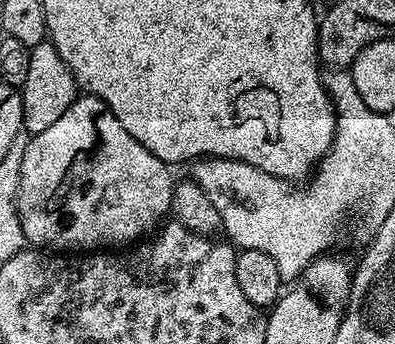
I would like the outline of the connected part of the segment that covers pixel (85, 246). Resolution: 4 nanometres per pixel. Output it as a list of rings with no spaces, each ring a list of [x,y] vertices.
[[[77,95],[70,110],[66,110],[66,114],[62,114],[62,118],[58,118],[58,122],[54,122],[54,126],[35,133],[29,139],[28,145],[24,147],[16,213],[21,220],[25,241],[37,249],[51,250],[56,254],[88,254],[96,249],[120,250],[125,246],[135,245],[137,242],[143,241],[149,234],[155,233],[165,219],[163,216],[169,215],[172,207],[174,179],[172,180],[172,176],[168,172],[171,172],[169,165],[159,160],[154,154],[150,154],[150,150],[146,150],[146,146],[142,146],[142,142],[130,138],[129,132],[122,127],[122,122],[118,122],[118,118],[114,118],[114,114],[108,109],[106,102],[102,102],[97,96]]]

